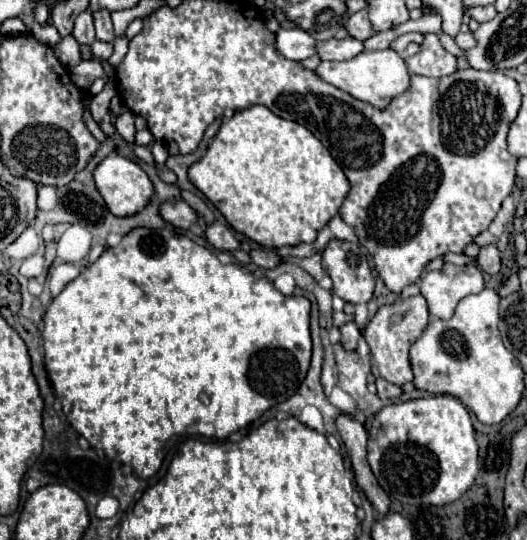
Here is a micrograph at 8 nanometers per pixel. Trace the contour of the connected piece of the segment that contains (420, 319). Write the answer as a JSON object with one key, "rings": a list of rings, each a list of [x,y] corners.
{"rings":[[[410,296],[400,302],[394,302],[390,306],[380,306],[376,316],[368,322],[364,330],[364,338],[370,346],[372,364],[380,370],[380,376],[396,386],[402,386],[406,382],[414,380],[414,372],[410,366],[410,346],[422,336],[430,320],[426,300],[422,296]]]}

